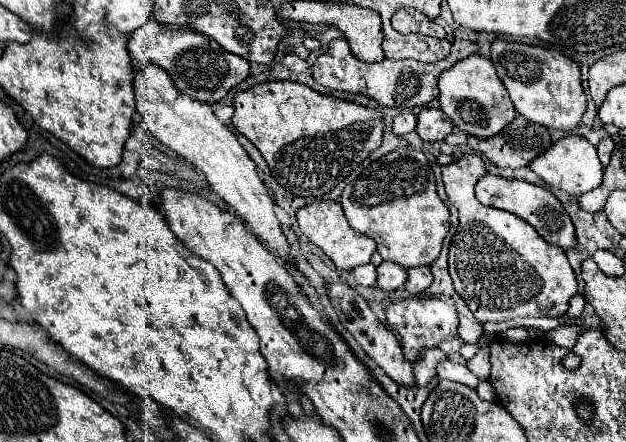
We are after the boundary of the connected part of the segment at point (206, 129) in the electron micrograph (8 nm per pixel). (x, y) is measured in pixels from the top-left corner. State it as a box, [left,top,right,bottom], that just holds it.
[133,64,315,300]

